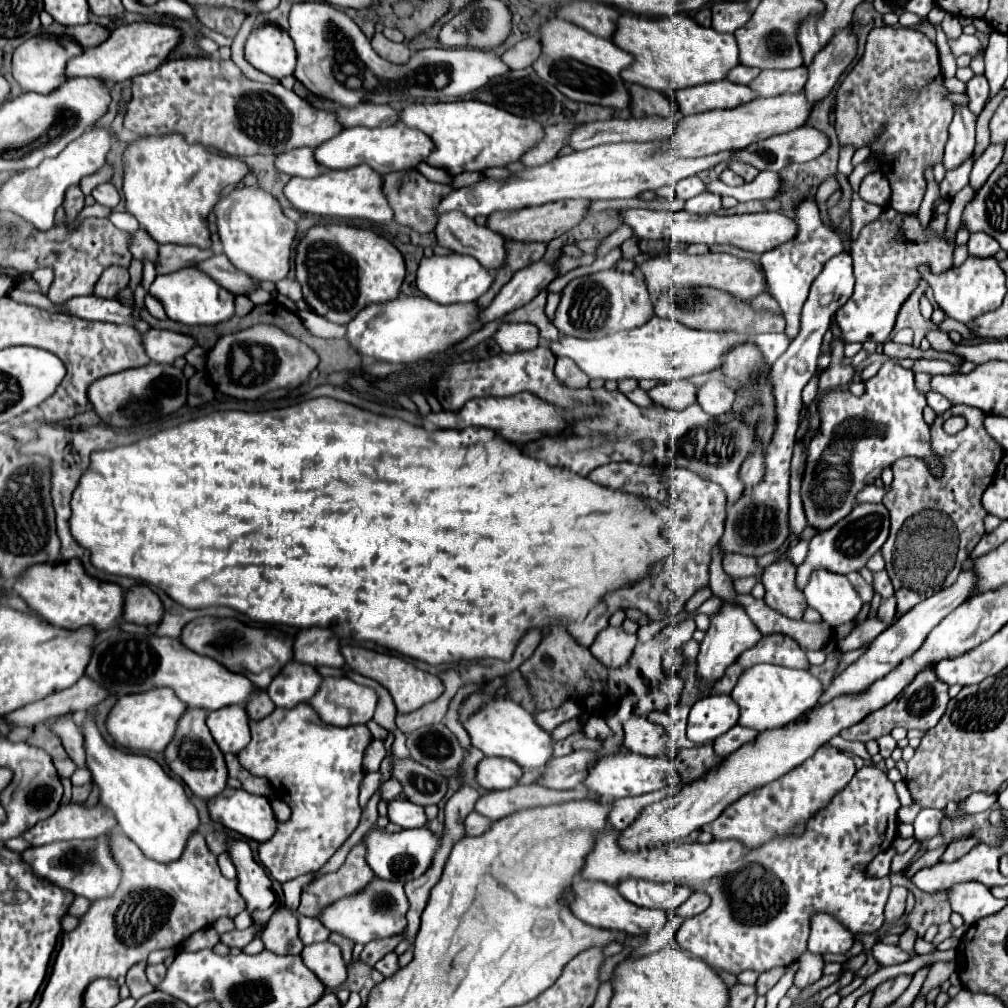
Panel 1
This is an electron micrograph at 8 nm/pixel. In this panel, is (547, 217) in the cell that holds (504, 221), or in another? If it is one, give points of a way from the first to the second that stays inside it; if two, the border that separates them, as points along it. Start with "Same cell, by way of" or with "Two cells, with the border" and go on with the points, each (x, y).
Same cell, by way of (526, 225)

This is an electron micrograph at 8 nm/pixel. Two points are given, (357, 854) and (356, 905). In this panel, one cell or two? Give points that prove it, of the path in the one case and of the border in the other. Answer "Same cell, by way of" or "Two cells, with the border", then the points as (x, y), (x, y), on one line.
Two cells, with the border (318, 917), (322, 915), (322, 912), (327, 907), (337, 903), (338, 900), (346, 899), (365, 891), (378, 878)

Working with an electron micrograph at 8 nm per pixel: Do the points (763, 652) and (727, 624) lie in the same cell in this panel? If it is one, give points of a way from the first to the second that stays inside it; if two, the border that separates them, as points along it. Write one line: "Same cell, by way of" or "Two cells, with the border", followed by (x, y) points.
Two cells, with the border (708, 686), (713, 685), (716, 680), (719, 680), (725, 674), (726, 668), (733, 664), (747, 649), (759, 643), (763, 635)

